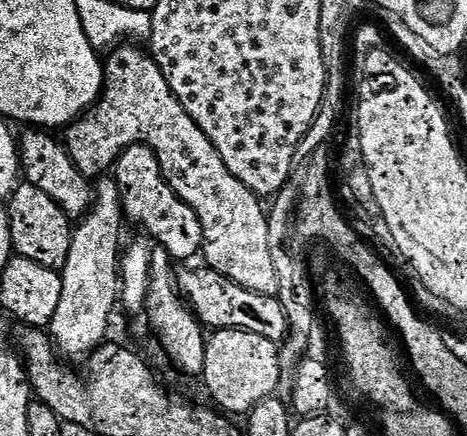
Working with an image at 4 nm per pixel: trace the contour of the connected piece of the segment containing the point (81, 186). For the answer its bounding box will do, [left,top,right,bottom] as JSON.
[17,127,95,219]

